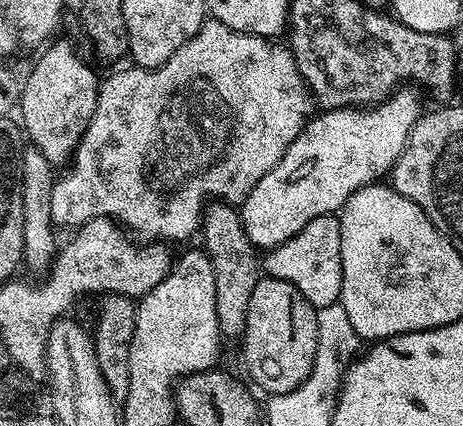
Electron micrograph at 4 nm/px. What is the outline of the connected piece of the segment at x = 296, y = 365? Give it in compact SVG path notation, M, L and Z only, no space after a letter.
M265 275L254 286L242 343L244 364L257 389L265 388L268 394L289 392L308 377L318 346L316 314L317 309L290 282Z

